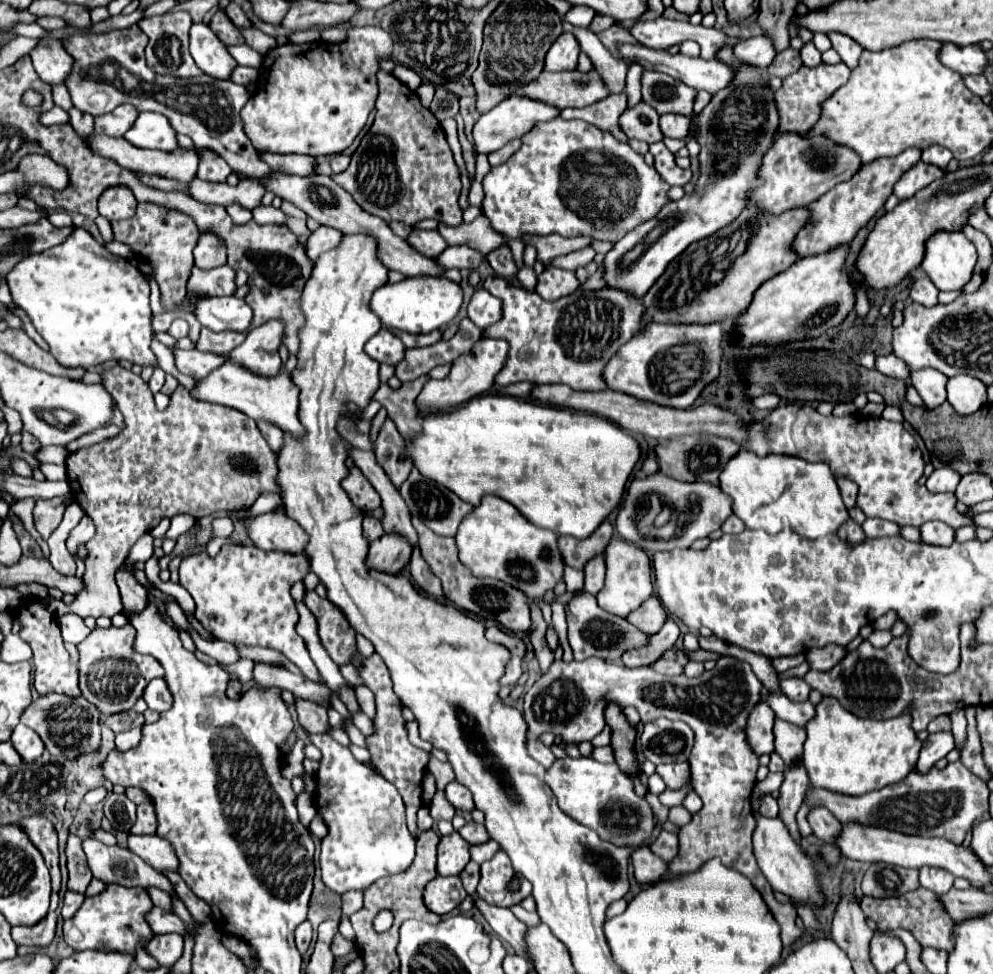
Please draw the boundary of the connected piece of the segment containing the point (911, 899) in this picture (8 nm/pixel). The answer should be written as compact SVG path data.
M915 889L901 897L887 897L887 899L875 899L875 897L861 897L859 899L861 911L867 919L873 919L877 923L879 931L887 929L907 929L913 933L913 937L921 943L921 947L933 947L933 949L953 949L953 925L955 921L943 911L941 901L935 893L929 889Z

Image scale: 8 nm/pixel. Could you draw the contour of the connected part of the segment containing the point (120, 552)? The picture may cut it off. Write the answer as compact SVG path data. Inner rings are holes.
M115 365L103 371L101 377L103 377L101 383L111 393L111 397L115 397L115 403L125 417L125 429L117 437L111 437L109 441L77 449L67 457L67 477L71 495L81 505L81 509L95 521L97 533L85 545L89 549L83 575L85 589L81 589L81 593L75 595L75 601L69 605L59 601L61 605L53 607L55 599L41 599L43 605L57 617L67 613L75 613L79 617L101 617L101 615L113 617L121 613L123 603L119 597L119 589L115 585L115 571L123 565L133 543L141 535L155 529L161 519L165 517L171 519L179 513L189 513L195 519L199 519L207 515L245 511L265 491L279 495L275 481L277 457L269 449L267 441L261 437L255 421L243 415L241 411L205 401L201 403L189 397L189 391L181 385L171 395L167 409L159 411L153 403L153 393L149 391L147 383L129 369Z

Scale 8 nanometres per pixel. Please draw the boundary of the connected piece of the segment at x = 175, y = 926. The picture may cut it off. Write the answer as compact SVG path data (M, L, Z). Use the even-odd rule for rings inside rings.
M153 907L145 915L145 921L149 921L155 935L163 935L163 933L181 933L181 935L185 935L183 921L175 913L165 911L161 907Z

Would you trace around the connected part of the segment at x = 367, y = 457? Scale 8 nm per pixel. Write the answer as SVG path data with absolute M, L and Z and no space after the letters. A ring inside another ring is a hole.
M353 447L349 451L349 457L363 471L363 475L369 479L369 483L375 487L375 491L379 493L379 497L383 501L383 505L381 505L383 507L383 517L381 517L383 531L397 533L397 535L405 537L415 547L417 531L411 525L409 509L407 509L403 497L399 495L399 491L393 487L393 483L385 475L385 471L375 463L373 451L361 451L361 449Z

